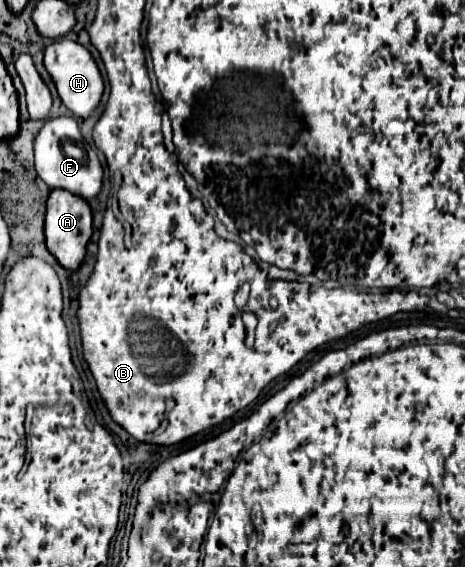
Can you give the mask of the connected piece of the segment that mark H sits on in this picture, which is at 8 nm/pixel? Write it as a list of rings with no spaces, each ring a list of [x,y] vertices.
[[[72,39],[56,41],[56,43],[48,45],[44,51],[44,67],[50,73],[50,77],[54,79],[62,103],[76,117],[80,117],[80,119],[90,117],[92,111],[98,107],[102,93],[104,93],[104,79],[100,75],[100,69],[94,63],[90,51]]]

